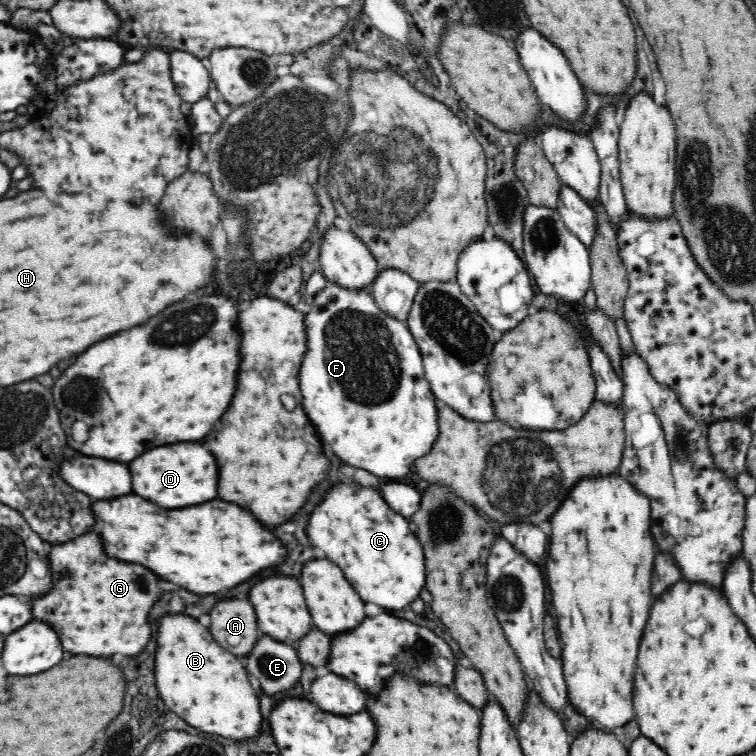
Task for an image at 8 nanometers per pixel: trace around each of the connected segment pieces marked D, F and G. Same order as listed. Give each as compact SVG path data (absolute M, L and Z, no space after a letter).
M194 442L152 448L130 462L134 492L162 508L186 508L218 498L218 464L212 452Z
M328 284L313 298L313 309L305 314L308 352L300 370L302 406L314 422L320 438L348 466L366 470L375 477L396 481L408 474L416 460L426 456L440 436L438 402L425 375L420 347L408 326L387 314L375 303L369 290L350 292Z
M84 534L80 540L64 546L52 546L52 552L48 556L52 564L52 574L56 582L56 592L34 600L34 616L40 620L52 622L58 632L60 640L64 644L64 652L72 654L90 654L90 656L112 656L112 654L124 654L124 656L134 656L142 652L152 636L152 626L150 626L150 612L156 606L156 602L162 598L162 588L158 586L160 578L140 566L140 564L130 564L116 560L106 554L104 542L100 534Z

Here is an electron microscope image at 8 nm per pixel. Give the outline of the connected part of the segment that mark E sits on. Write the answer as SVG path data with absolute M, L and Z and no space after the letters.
M269 635L258 638L254 650L247 657L248 672L258 680L261 692L276 696L293 689L302 678L303 667L296 650L278 644Z

